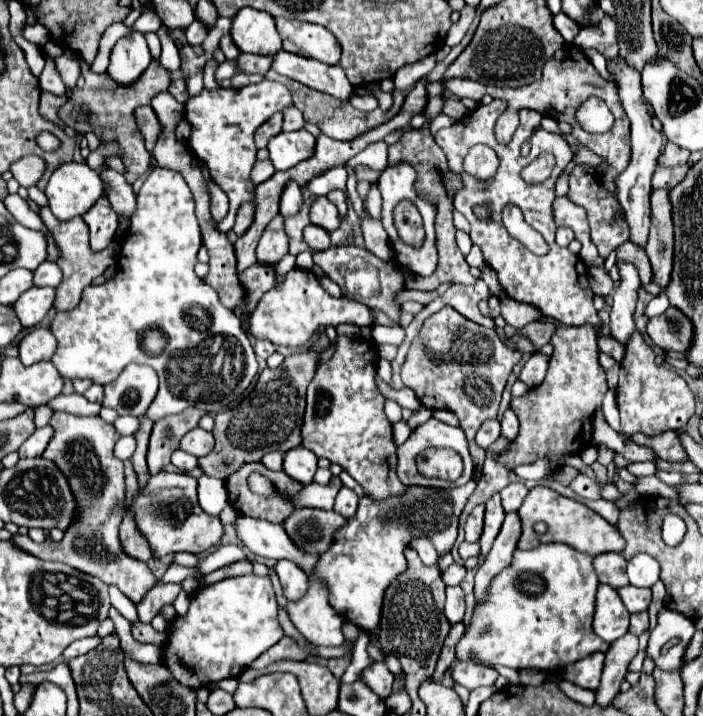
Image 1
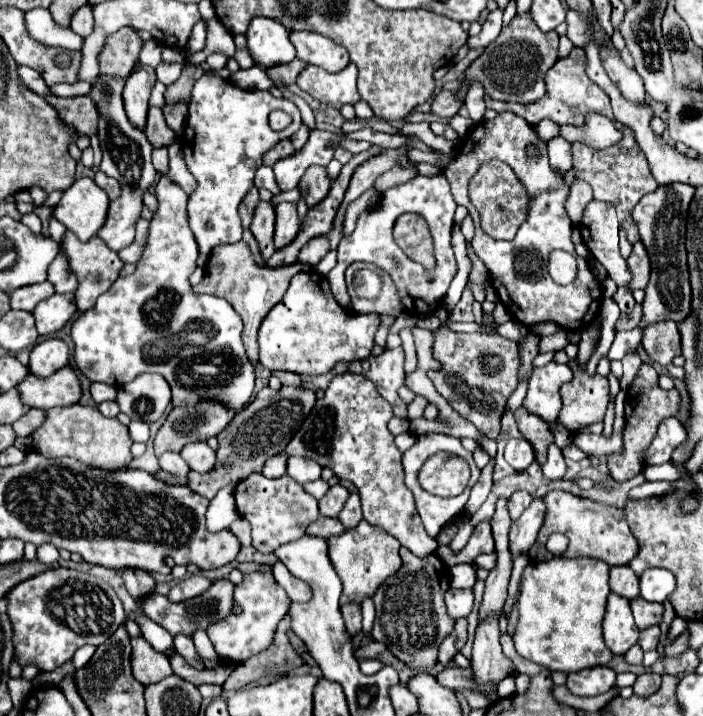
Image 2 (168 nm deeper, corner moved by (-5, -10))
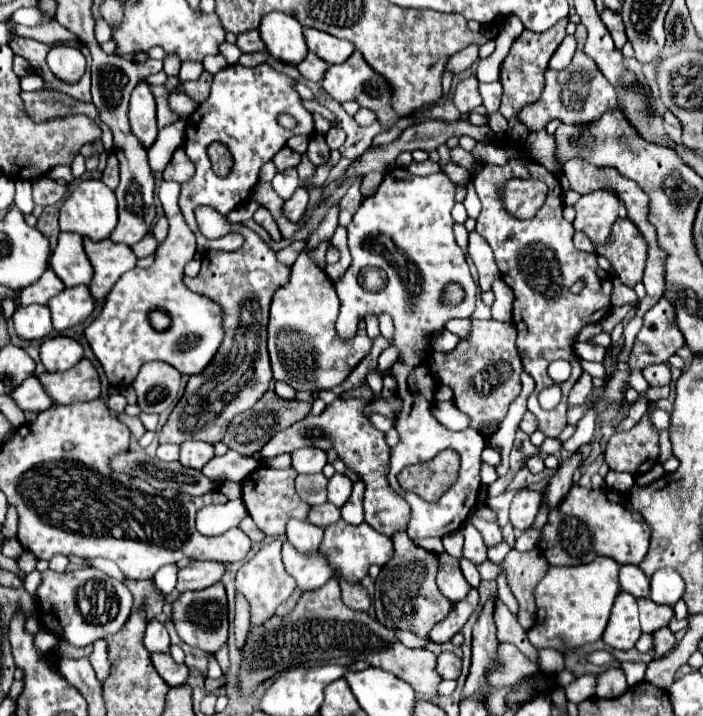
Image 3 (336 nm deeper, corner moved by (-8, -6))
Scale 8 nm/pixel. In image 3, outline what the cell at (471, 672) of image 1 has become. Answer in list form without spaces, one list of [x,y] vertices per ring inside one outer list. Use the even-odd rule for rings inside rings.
[[[441,652],[437,658],[437,672],[443,680],[455,680],[461,674],[461,658],[453,652]]]

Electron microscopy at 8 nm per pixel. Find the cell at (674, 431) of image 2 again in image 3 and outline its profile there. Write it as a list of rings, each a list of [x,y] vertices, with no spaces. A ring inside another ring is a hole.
[[[657,410],[651,414],[651,422],[653,426],[661,432],[661,430],[667,430],[669,428],[669,414],[665,410]]]

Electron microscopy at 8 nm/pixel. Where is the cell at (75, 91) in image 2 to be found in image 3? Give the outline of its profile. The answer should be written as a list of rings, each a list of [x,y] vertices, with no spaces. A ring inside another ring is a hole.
[[[29,74],[29,76],[21,78],[21,88],[23,90],[43,90],[45,80],[41,80],[41,76],[37,76],[37,74]]]

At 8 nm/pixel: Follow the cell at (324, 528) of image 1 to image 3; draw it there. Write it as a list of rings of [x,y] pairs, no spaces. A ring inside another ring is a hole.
[[[325,502],[325,504],[321,504],[321,506],[313,506],[313,508],[311,508],[311,514],[309,514],[309,522],[315,524],[315,526],[319,526],[319,528],[327,528],[329,524],[337,522],[339,518],[341,518],[339,508],[335,508],[335,506],[329,504],[329,502]]]

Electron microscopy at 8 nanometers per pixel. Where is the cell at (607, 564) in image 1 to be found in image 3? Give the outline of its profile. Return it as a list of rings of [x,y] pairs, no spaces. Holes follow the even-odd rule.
[[[625,564],[619,568],[619,582],[621,588],[637,598],[649,596],[649,578],[639,570],[639,566]]]

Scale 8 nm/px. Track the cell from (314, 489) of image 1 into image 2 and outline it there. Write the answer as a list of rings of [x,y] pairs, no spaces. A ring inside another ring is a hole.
[[[340,484],[332,486],[326,492],[326,496],[320,500],[320,514],[336,518],[340,514],[340,510],[344,508],[346,500],[348,500],[348,490],[344,486],[340,486]]]

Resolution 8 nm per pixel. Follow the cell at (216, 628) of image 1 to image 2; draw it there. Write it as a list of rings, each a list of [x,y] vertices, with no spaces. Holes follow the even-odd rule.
[[[252,572],[246,574],[240,584],[236,584],[234,600],[242,606],[242,614],[230,614],[222,624],[210,626],[208,636],[222,660],[248,660],[272,644],[274,630],[288,612],[290,598],[270,572]]]

